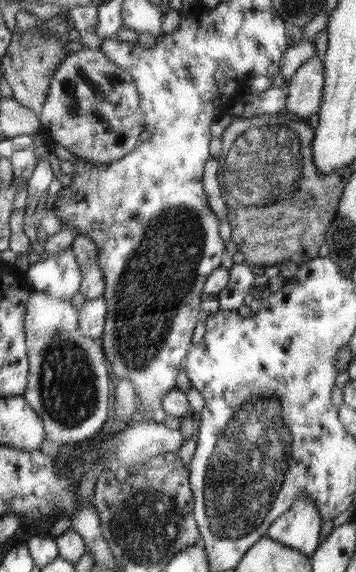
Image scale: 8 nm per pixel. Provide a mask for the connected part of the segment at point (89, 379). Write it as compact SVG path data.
M33 289L33 293L29 293L28 302L27 305L25 305L24 329L28 349L28 381L25 392L22 395L28 402L29 407L33 408L33 411L41 416L41 421L45 424L45 439L59 446L60 444L69 444L69 442L77 444L81 442L81 440L93 438L93 436L103 428L103 424L105 424L107 418L109 418L109 392L111 392L111 384L115 383L111 382L111 378L109 378L110 364L108 363L107 356L105 356L101 342L85 335L81 335L79 310L72 306L71 299L67 301L63 301L63 299L55 299L49 297L42 291L35 291L35 289Z

